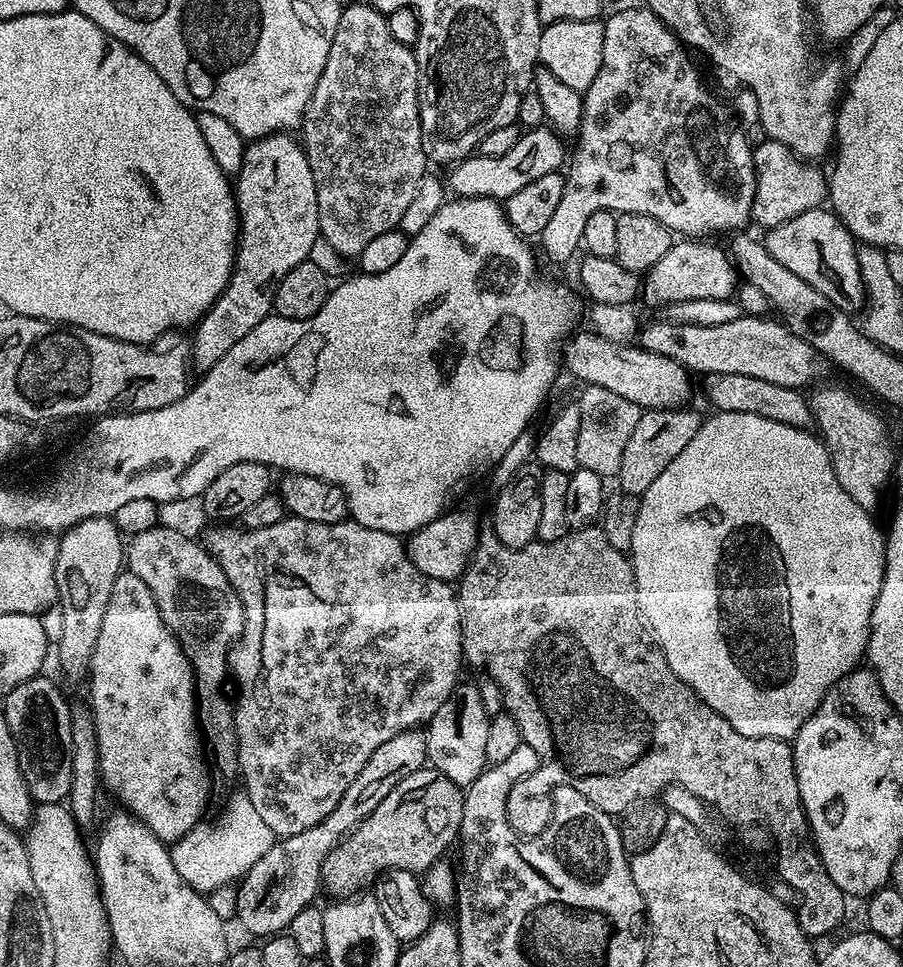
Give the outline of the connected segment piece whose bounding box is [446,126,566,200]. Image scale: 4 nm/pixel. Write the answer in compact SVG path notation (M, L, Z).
M551 127L529 128L521 134L518 142L514 142L514 146L507 154L498 154L498 158L473 154L468 159L460 161L449 171L452 173L449 174L448 180L446 179L447 187L453 195L460 198L486 197L505 200L510 194L522 190L522 186L534 182L534 178L542 178L551 172L560 172L566 164L564 144L565 141L559 133L553 131Z

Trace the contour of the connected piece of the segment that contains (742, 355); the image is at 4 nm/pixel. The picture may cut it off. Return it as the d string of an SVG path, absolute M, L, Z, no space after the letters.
M743 314L725 325L700 326L672 324L663 318L657 324L648 324L640 332L639 347L666 358L674 358L689 373L744 374L775 385L804 390L807 384L815 385L824 372L826 361L812 345L798 334L785 328L779 319L768 320L763 315Z

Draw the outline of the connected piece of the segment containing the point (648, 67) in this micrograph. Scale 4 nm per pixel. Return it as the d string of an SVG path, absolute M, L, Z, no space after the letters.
M647 6L640 8L624 8L621 12L613 14L609 20L603 21L604 39L602 43L602 62L598 74L590 82L587 89L582 92L584 109L582 110L579 133L575 137L576 153L571 153L570 163L564 176L564 189L562 190L562 202L554 210L550 222L546 222L546 230L542 230L538 237L538 243L544 247L545 254L556 262L564 262L570 256L578 252L578 245L584 239L584 227L586 218L598 210L606 209L608 212L630 212L632 214L650 214L650 218L658 218L674 234L683 234L688 238L708 238L711 232L735 233L745 227L744 223L752 220L752 203L754 202L754 190L756 189L756 171L752 161L753 145L749 144L744 131L734 119L731 111L720 105L720 100L704 85L698 69L692 65L689 49L685 47L679 36L663 24L659 18L650 11Z

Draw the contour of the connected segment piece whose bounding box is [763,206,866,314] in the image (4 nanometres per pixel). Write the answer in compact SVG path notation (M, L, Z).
M824 206L806 210L806 214L790 218L790 222L767 229L763 242L770 255L778 258L786 270L798 274L802 282L810 282L834 306L849 314L859 313L865 307L865 289L856 257L858 241L835 212Z

